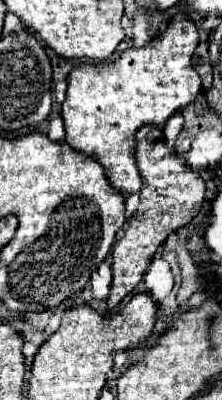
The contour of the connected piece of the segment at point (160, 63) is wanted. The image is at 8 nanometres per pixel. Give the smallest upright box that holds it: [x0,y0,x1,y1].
[62,16,202,196]

